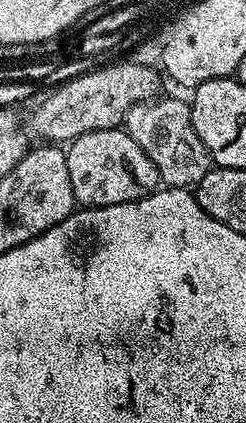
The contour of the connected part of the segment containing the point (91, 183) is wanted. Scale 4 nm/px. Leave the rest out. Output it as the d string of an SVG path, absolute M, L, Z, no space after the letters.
M122 127L93 130L81 134L66 145L69 182L80 205L89 208L104 208L110 204L133 202L156 191L161 181L153 162L133 142L133 138Z

